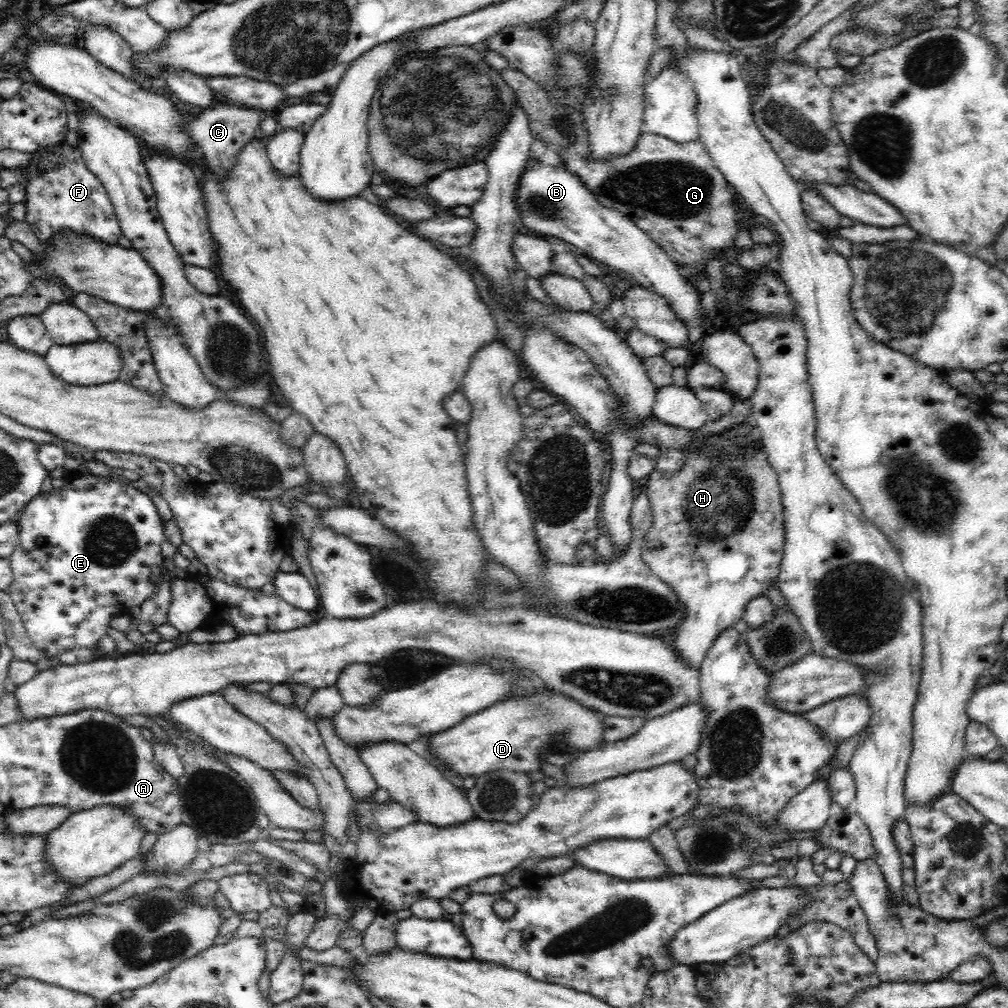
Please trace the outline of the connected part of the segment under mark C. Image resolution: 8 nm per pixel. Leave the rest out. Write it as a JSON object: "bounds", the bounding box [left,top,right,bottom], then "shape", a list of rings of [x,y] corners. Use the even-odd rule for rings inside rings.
{"bounds":[188,101,262,176],"shape":[[[225,101],[218,102],[212,108],[204,109],[196,120],[188,122],[188,135],[194,141],[194,145],[204,154],[204,160],[208,168],[217,176],[222,176],[232,164],[236,162],[236,154],[250,138],[254,138],[254,132],[260,127],[262,118],[257,109],[249,109],[241,105],[228,104]]]}

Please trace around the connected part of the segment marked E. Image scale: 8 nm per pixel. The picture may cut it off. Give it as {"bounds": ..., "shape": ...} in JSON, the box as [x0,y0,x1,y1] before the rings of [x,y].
{"bounds":[8,475,166,658],"shape":[[[65,475],[63,481],[57,483],[51,492],[42,491],[36,494],[34,498],[24,507],[17,520],[19,530],[19,543],[15,550],[10,554],[11,569],[13,570],[12,584],[8,587],[8,593],[15,604],[16,610],[22,619],[26,632],[30,640],[36,645],[38,651],[42,652],[45,658],[54,658],[62,651],[67,651],[72,647],[80,649],[96,648],[98,640],[107,634],[110,628],[110,620],[122,612],[127,612],[134,606],[141,604],[148,598],[152,597],[156,591],[156,586],[162,581],[163,564],[166,559],[162,556],[161,542],[165,540],[163,535],[162,518],[152,500],[141,491],[138,491],[128,484],[116,482],[112,478],[103,475],[70,476]]]}

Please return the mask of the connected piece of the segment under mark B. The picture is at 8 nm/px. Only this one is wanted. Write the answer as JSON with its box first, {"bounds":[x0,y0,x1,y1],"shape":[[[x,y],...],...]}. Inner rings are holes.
{"bounds":[516,157,702,322],"shape":[[[530,157],[526,162],[524,173],[520,174],[518,188],[516,188],[516,209],[520,213],[520,218],[524,228],[528,228],[530,234],[536,236],[554,236],[560,238],[572,246],[576,246],[582,255],[598,258],[598,262],[606,264],[611,268],[618,268],[624,272],[630,272],[633,280],[638,280],[642,287],[648,290],[658,292],[670,305],[670,309],[676,313],[676,317],[680,321],[698,322],[702,318],[698,318],[700,312],[701,294],[698,294],[678,272],[676,262],[673,261],[664,252],[664,249],[652,241],[650,237],[642,229],[638,228],[632,221],[626,218],[622,213],[614,211],[612,208],[602,206],[587,189],[587,186],[581,182],[581,178],[577,173],[569,171],[566,166],[552,166],[545,157],[535,159]]]}

